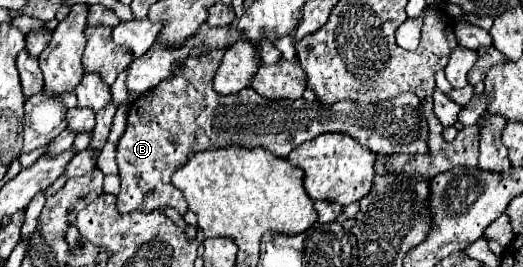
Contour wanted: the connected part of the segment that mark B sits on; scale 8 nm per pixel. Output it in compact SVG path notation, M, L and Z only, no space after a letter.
M214 48L202 56L188 56L184 64L178 66L178 70L170 78L162 80L156 88L148 90L146 94L140 94L130 104L126 130L116 148L116 162L120 168L120 180L122 180L120 194L116 196L116 208L120 214L128 214L134 210L154 212L154 210L174 208L184 216L188 210L188 204L182 192L170 182L170 178L178 168L186 164L188 156L208 150L208 148L224 148L224 146L236 146L236 144L244 148L262 146L274 156L286 158L292 148L308 140L314 140L316 136L324 132L342 132L358 140L362 146L366 146L374 154L394 154L394 152L424 154L428 152L428 146L426 146L428 124L422 114L422 104L418 96L414 96L412 92L404 92L396 96L394 100L382 102L380 106L364 108L364 114L362 114L362 108L358 108L358 104L350 100L342 100L342 102L326 104L326 106L318 102L308 104L302 98L300 100L266 100L264 96L258 96L258 92L254 92L252 88L240 90L232 96L218 96L212 88L212 78L214 78L214 68L218 68L218 60L222 60L224 56L224 50L226 48Z

